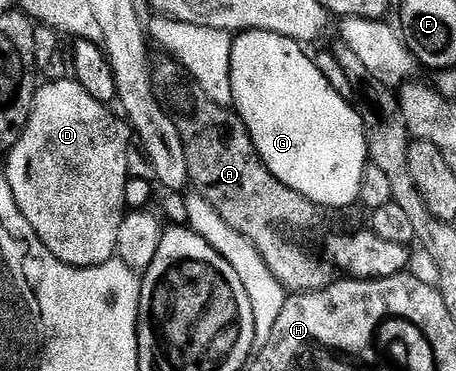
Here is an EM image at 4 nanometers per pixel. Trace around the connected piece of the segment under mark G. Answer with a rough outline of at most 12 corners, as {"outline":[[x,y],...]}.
{"outline":[[237,34],[233,108],[323,210],[359,200],[359,110],[299,42]]}

